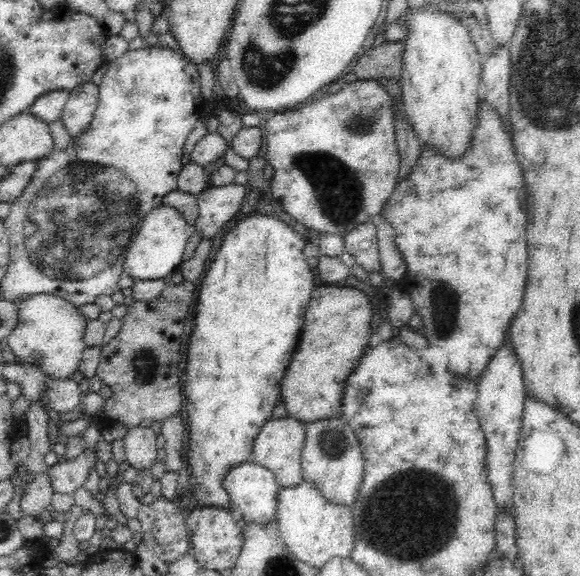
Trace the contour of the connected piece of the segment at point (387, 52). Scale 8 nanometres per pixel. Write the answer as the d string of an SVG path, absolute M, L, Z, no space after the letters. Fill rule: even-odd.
M380 40L376 45L366 51L352 67L358 80L397 81L402 79L402 53L404 53L404 42L388 42Z

